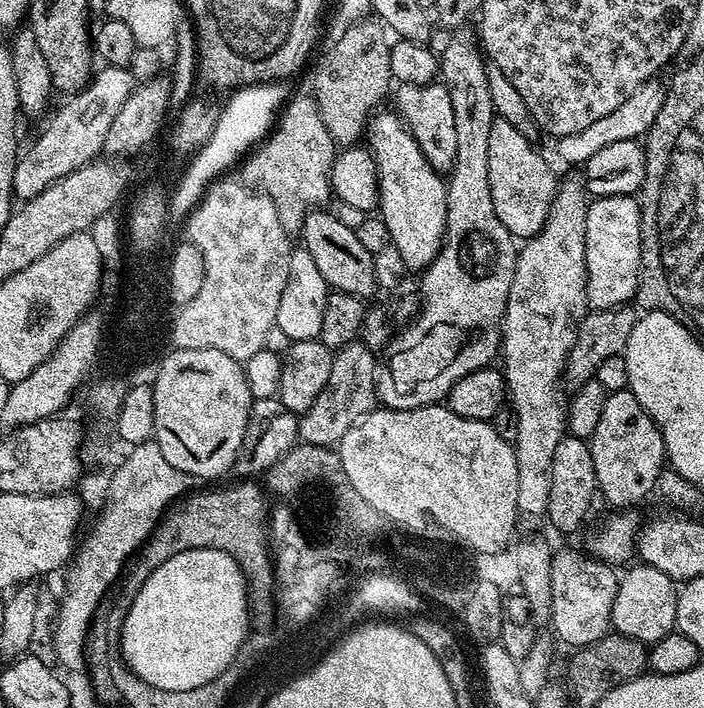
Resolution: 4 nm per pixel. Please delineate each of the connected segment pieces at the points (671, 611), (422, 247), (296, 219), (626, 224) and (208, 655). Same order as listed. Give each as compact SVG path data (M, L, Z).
M636 562L632 566L628 573L620 576L618 594L614 594L612 628L615 635L634 638L642 644L651 646L669 636L675 629L678 584L666 574L662 574L662 570L649 564Z
M377 111L369 119L366 129L366 140L369 140L372 157L376 159L380 179L378 215L386 222L392 247L402 254L408 272L420 274L434 262L444 244L448 185L445 177L426 162L426 154L422 154L418 142L405 130L395 111L384 111Z
M293 95L288 100L267 139L255 149L256 157L252 160L252 168L256 171L257 178L260 179L261 186L259 185L259 187L262 189L263 195L268 196L274 202L274 206L278 210L278 218L284 229L290 234L299 233L308 212L323 209L327 205L324 203L333 199L332 183L328 175L332 169L338 145L333 140L326 122L322 122L322 114L320 107L316 104L315 95L307 95Z
M598 196L586 214L588 307L619 308L635 297L640 281L640 201L636 196Z
M182 550L182 554L162 562L138 590L120 631L120 653L142 682L158 686L158 690L194 690L231 666L249 631L248 588L239 562L222 550Z

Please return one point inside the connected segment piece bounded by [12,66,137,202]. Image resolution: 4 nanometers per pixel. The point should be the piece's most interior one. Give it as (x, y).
(75, 135)

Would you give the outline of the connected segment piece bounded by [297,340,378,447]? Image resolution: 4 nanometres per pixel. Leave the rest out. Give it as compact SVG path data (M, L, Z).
M360 340L348 344L333 355L327 387L318 394L310 410L299 415L297 435L303 443L333 447L350 430L350 426L375 409L378 402L375 387L378 363L375 358L375 353Z

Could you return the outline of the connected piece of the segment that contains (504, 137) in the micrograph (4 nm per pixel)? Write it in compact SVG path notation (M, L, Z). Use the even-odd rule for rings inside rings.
M497 118L490 126L488 140L488 169L490 169L490 199L494 202L494 214L498 214L498 222L510 230L510 234L520 242L536 236L542 230L546 218L550 214L550 206L556 197L558 175L550 165L544 161L544 156L536 152L529 137L522 135L510 122Z

